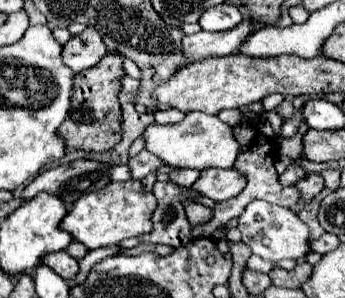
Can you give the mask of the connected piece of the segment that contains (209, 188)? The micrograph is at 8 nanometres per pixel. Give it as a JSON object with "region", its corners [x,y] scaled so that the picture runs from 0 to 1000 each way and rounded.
{"region":[[[606,564],[583,577],[577,604],[554,624],[554,638],[583,644],[588,658],[623,678],[646,678],[687,658],[710,631],[710,617],[716,617],[710,597],[681,564],[664,564],[664,570]]]}

